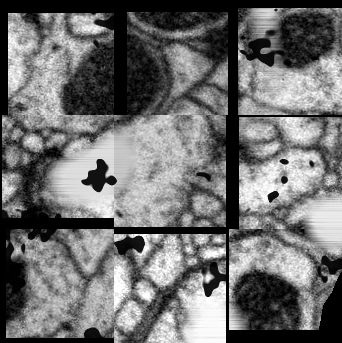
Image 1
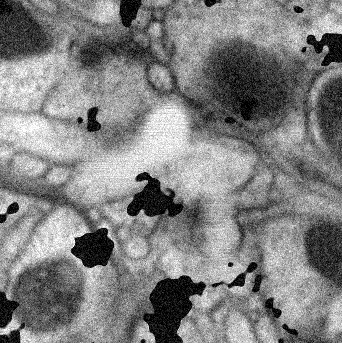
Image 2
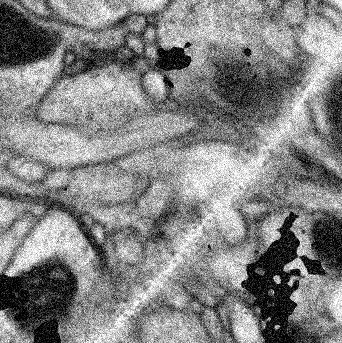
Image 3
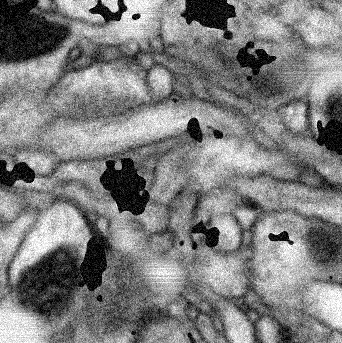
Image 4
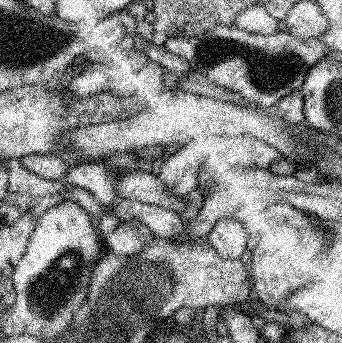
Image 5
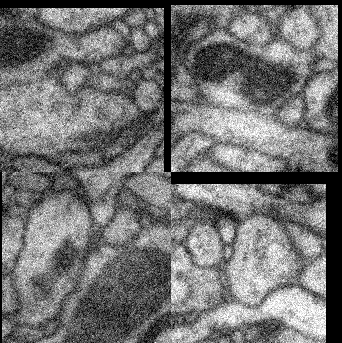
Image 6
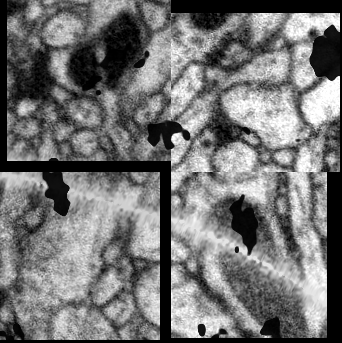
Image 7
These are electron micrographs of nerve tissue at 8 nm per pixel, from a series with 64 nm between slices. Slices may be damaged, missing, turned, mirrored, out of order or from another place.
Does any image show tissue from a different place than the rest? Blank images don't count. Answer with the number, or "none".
none

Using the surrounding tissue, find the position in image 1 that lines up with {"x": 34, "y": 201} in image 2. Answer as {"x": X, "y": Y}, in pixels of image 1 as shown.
{"x": 164, "y": 317}

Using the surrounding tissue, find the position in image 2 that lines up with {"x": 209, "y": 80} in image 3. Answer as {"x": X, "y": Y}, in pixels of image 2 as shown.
{"x": 215, "y": 74}

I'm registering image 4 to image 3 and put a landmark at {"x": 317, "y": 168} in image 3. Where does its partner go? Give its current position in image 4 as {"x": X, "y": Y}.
{"x": 312, "y": 174}

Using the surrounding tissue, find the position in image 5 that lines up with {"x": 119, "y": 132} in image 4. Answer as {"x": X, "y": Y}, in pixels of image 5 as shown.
{"x": 124, "y": 137}

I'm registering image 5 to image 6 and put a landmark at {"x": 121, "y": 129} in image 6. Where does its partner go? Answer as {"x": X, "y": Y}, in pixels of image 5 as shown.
{"x": 133, "y": 126}

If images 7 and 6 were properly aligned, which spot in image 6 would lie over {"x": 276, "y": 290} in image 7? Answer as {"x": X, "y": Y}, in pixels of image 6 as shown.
{"x": 101, "y": 321}

